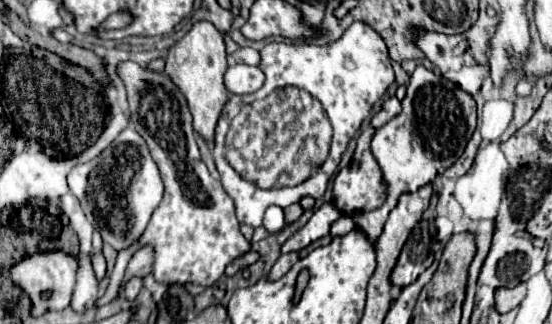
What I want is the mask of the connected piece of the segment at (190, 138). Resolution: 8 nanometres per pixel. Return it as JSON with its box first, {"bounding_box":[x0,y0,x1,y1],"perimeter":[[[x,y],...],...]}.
{"bounding_box":[99,61,251,305],"perimeter":[[[121,61],[117,65],[117,75],[123,79],[127,89],[131,121],[137,133],[147,141],[151,155],[159,165],[161,179],[165,183],[165,195],[159,207],[153,211],[153,217],[141,239],[133,247],[129,247],[129,251],[119,253],[109,279],[109,287],[105,291],[105,297],[99,299],[99,305],[109,303],[119,293],[131,255],[145,243],[151,243],[155,247],[155,281],[167,285],[195,283],[209,287],[223,275],[225,267],[233,259],[245,255],[251,249],[249,241],[239,231],[233,199],[225,193],[219,181],[211,179],[205,163],[201,161],[191,127],[187,99],[171,81],[171,77],[159,71],[151,71],[149,67],[141,67],[135,61]]]}

